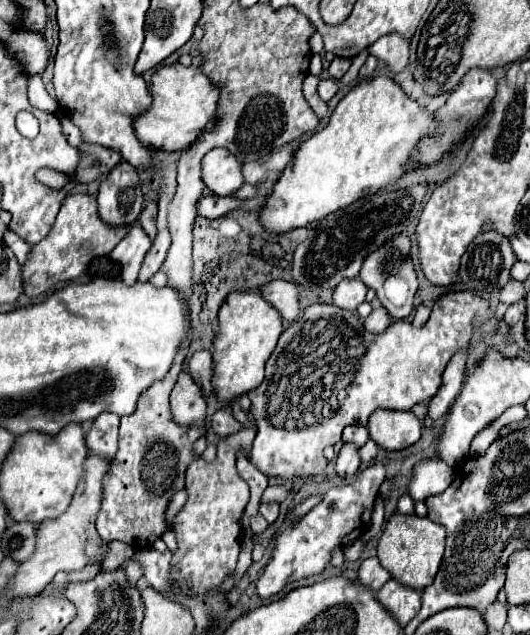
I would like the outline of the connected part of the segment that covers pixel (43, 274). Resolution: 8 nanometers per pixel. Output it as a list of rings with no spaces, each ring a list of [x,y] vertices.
[[[67,195],[61,203],[57,219],[49,235],[31,247],[25,265],[21,267],[23,291],[27,297],[39,297],[57,281],[71,281],[79,277],[95,257],[109,255],[115,245],[129,233],[129,227],[109,227],[97,215],[97,201],[91,195]]]

